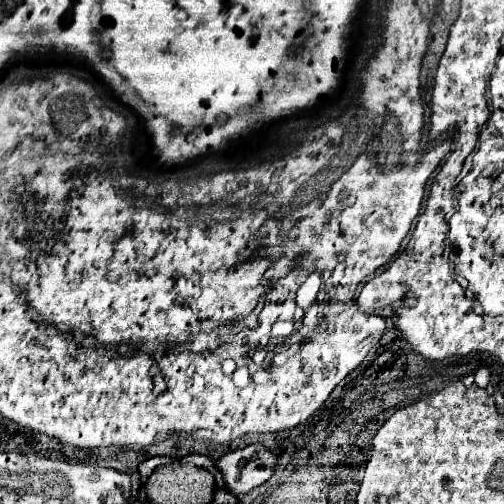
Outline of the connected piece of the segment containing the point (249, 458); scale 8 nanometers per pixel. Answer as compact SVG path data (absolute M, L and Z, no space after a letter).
M249 445L221 455L215 465L223 475L225 487L233 495L241 495L243 489L251 491L265 483L269 475L273 475L275 461L277 459L263 445Z

